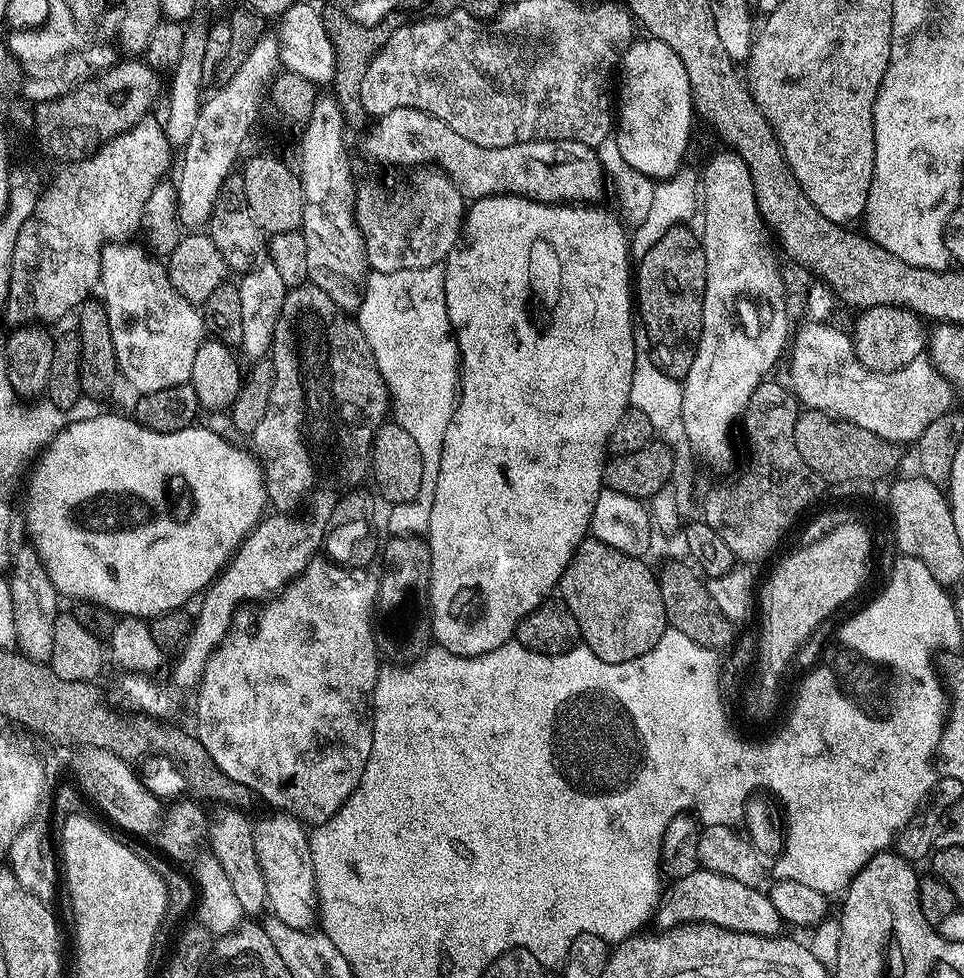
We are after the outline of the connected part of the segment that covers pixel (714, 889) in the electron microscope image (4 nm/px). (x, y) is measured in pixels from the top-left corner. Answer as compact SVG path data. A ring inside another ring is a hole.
M701 867L694 874L679 877L673 884L676 885L669 892L667 889L666 899L658 909L658 916L664 919L665 925L699 922L760 936L775 936L781 931L782 921L778 910L774 910L767 891L759 887L743 884Z

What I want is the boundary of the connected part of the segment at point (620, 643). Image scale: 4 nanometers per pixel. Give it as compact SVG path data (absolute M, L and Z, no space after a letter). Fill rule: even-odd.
M586 538L574 550L558 585L559 599L574 614L583 647L589 648L602 662L631 664L634 658L642 658L658 646L665 628L669 627L666 610L662 606L662 590L657 573L652 573L638 556L622 554L614 546L595 538Z

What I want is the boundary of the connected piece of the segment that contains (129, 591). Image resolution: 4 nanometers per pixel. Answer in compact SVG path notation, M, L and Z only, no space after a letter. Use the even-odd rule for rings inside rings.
M88 416L85 420L73 419L69 422L35 457L31 465L32 473L28 476L28 497L24 500L24 528L28 531L27 543L44 564L50 582L54 582L61 597L69 596L72 602L97 604L121 617L155 618L183 609L187 600L195 601L223 572L225 564L236 555L241 542L265 515L268 491L264 489L264 470L251 451L243 452L230 441L223 440L218 433L200 427L183 428L177 432L155 432L143 428L135 418Z

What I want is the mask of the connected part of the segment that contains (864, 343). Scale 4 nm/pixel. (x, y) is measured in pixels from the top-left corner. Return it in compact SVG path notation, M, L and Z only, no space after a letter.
M879 304L873 308L863 309L859 313L856 325L850 328L854 354L862 366L871 372L893 372L902 370L914 358L925 355L926 328L925 321L909 308L899 308L893 304Z

